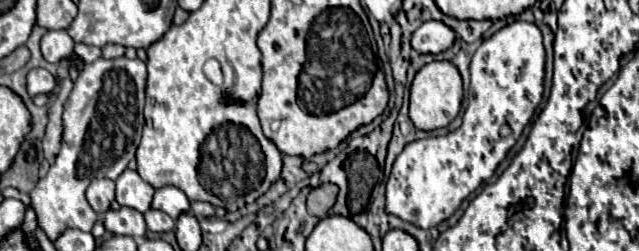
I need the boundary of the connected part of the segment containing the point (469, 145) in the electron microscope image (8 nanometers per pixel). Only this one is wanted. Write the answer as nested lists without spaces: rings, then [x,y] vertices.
[[[513,22],[499,32],[495,32],[489,40],[485,40],[471,60],[471,92],[469,106],[463,114],[463,124],[445,134],[409,142],[405,150],[397,156],[391,176],[387,180],[385,194],[385,212],[393,214],[421,230],[435,228],[443,220],[451,218],[453,212],[461,206],[461,202],[477,190],[483,182],[487,182],[497,166],[505,160],[507,152],[515,146],[523,128],[529,124],[535,108],[543,98],[543,76],[545,76],[545,50],[541,30],[533,22]]]

